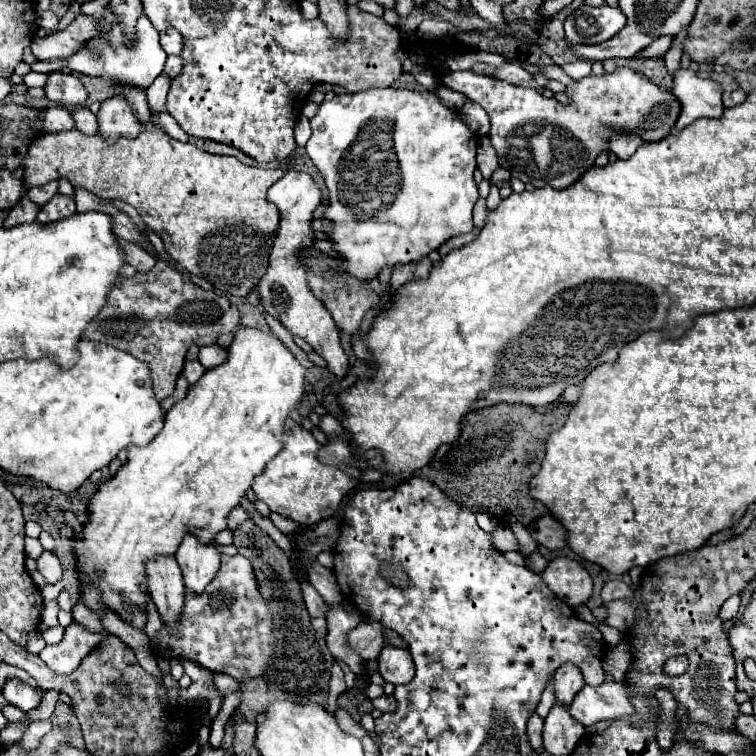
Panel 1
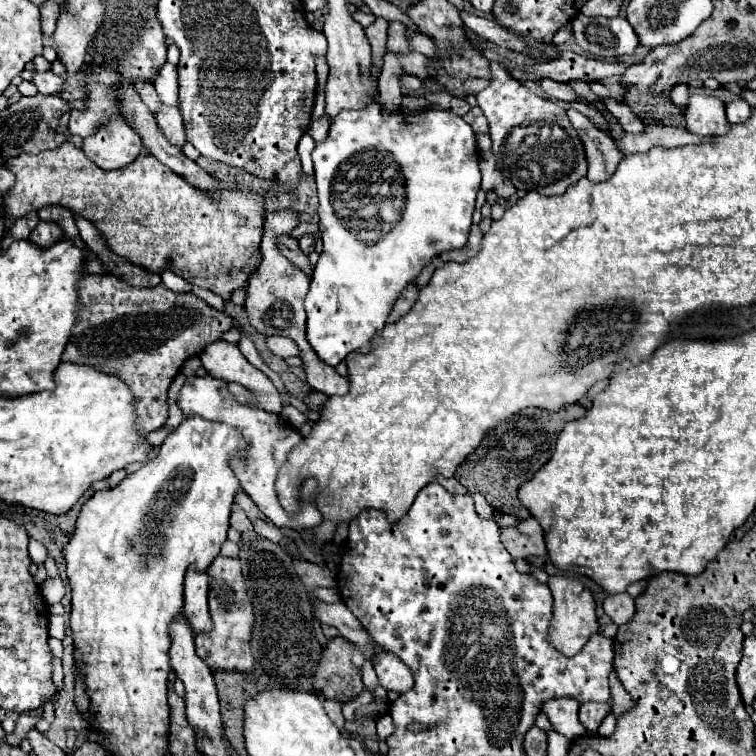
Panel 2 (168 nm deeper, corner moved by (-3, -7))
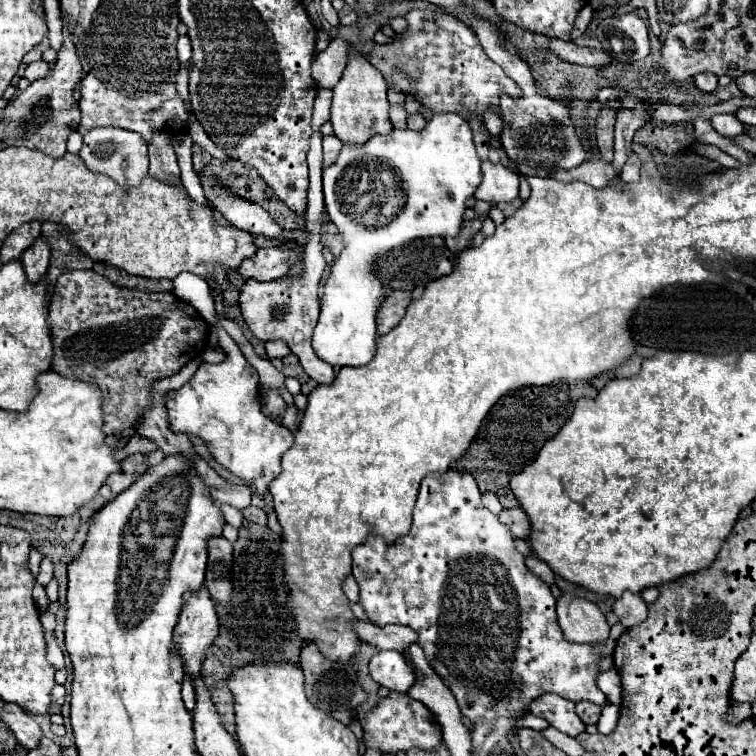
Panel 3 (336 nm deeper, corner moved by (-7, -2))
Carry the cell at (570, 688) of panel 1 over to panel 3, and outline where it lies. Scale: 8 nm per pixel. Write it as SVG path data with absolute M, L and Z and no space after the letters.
M545 693L537 697L537 701L529 703L527 711L537 717L543 717L549 725L555 725L555 729L569 737L577 737L585 731L585 723L575 713L575 703L555 693Z

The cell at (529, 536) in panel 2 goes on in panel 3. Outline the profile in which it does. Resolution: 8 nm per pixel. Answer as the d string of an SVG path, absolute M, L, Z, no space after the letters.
M511 507L511 509L503 509L499 515L499 521L503 525L509 527L509 531L513 533L513 537L519 537L519 539L527 539L529 531L531 531L531 525L529 525L529 519L525 515L525 511L521 507Z

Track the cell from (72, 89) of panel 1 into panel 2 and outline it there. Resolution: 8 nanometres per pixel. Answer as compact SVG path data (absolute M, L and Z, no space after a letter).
M51 70L49 72L39 72L33 78L33 84L37 86L39 94L61 94L65 90L65 80L61 76L55 76Z

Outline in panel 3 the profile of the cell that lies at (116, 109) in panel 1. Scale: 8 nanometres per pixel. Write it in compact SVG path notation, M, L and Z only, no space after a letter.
M97 127L97 129L91 129L85 135L79 157L83 159L87 169L91 169L93 173L109 175L123 189L137 187L143 181L143 177L147 175L147 167L149 167L145 141L141 141L141 137L137 137L137 133L129 133L129 131L121 129L121 127Z

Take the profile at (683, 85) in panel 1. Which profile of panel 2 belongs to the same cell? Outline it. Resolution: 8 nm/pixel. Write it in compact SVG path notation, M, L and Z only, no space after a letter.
M691 94L685 106L685 128L699 136L725 134L729 122L725 118L725 104L715 96Z

